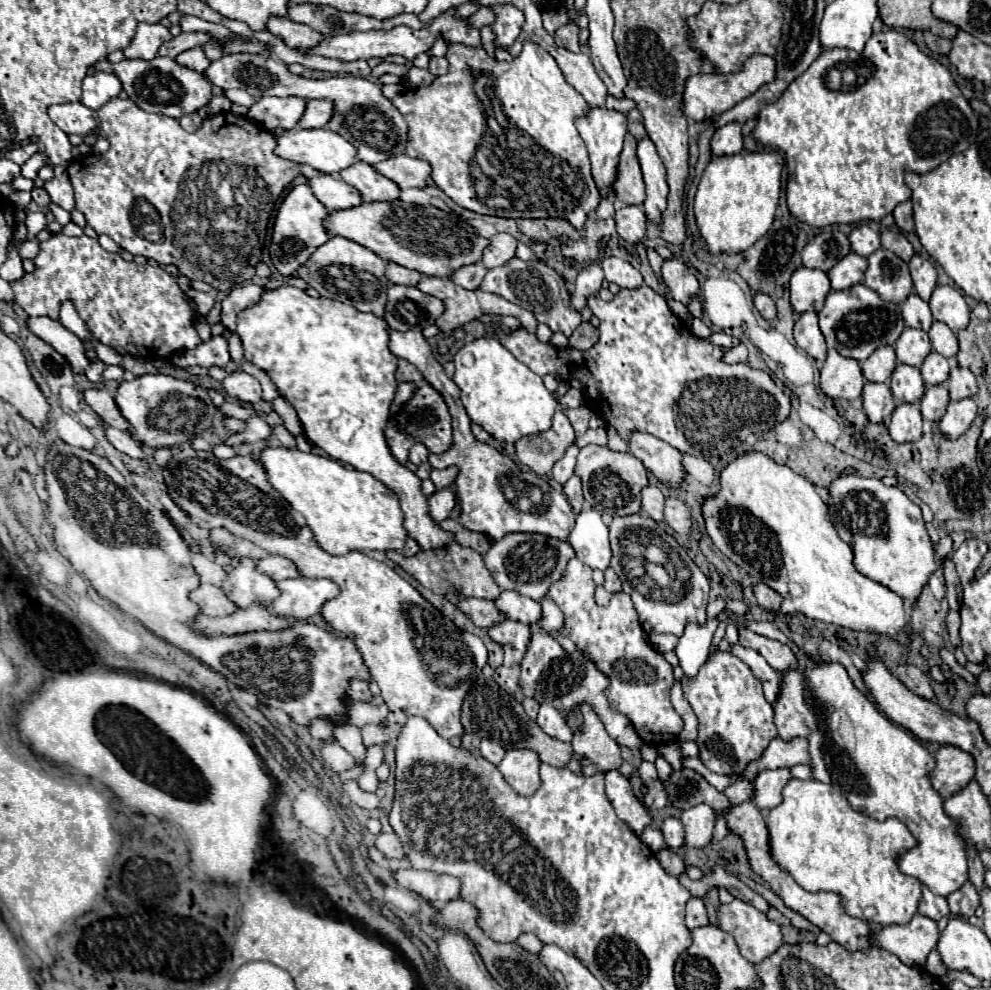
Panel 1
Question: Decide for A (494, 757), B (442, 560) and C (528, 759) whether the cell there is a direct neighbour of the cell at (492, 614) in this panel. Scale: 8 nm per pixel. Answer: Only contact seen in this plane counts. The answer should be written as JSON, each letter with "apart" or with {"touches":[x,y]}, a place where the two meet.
{"A":"apart","B":{"touches":[477,597]},"C":"apart"}

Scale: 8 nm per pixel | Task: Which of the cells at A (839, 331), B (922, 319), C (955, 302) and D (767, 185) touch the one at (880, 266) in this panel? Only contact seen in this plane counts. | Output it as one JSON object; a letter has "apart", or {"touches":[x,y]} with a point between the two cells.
{"A":{"touches":[879,295]},"B":{"touches":[907,297]},"C":"apart","D":"apart"}

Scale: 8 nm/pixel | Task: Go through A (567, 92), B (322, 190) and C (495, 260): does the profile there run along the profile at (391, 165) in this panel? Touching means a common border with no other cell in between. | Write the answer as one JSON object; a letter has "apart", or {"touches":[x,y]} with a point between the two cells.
{"A":{"touches":[423,160]},"B":"apart","C":"apart"}

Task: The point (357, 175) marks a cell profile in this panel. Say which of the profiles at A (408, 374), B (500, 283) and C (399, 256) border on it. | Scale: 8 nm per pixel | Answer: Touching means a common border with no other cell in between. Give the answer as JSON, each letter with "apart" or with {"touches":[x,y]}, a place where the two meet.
{"A":"apart","B":"apart","C":{"touches":[381,200]}}

